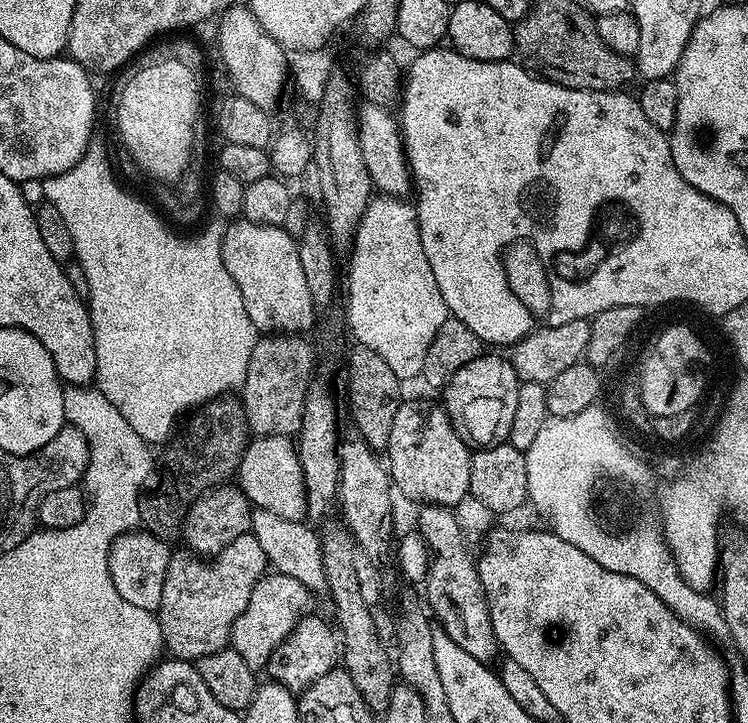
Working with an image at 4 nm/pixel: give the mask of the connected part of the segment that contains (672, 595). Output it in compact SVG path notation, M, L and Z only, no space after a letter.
M600 411L584 412L576 420L549 418L524 453L528 500L544 515L558 538L590 554L598 566L638 578L674 614L701 633L721 631L724 614L711 595L690 587L682 578L664 541L658 512L651 508L650 479L643 464L620 448Z

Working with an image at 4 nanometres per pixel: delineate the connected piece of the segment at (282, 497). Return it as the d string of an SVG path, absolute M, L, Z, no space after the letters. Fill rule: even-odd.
M284 435L253 437L240 459L236 484L246 494L253 507L269 510L272 514L291 521L300 521L307 517L300 456L291 437Z

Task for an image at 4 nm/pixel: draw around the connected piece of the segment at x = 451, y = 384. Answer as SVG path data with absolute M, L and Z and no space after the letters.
M481 354L474 362L466 362L442 389L442 403L450 422L469 449L479 450L503 444L514 423L514 409L518 407L518 390L522 381L516 376L511 359Z

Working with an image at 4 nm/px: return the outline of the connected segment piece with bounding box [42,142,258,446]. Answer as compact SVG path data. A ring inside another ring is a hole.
M99 142L88 145L84 156L73 168L65 168L64 171L55 173L43 181L43 199L62 214L62 222L66 222L66 230L70 230L70 238L74 238L75 259L86 272L87 281L90 284L90 296L86 301L90 322L94 330L94 354L96 355L96 378L95 387L114 406L118 406L118 414L134 426L134 430L150 446L160 446L175 433L178 421L185 414L207 400L215 400L217 396L223 396L239 389L246 378L246 370L250 366L250 354L254 354L254 346L258 339L258 329L254 322L250 322L250 314L246 314L246 306L242 302L242 294L230 278L230 270L226 270L222 258L222 242L224 241L225 225L208 224L197 236L179 236L171 232L162 221L156 217L156 212L148 204L143 204L136 196L131 196L126 189L120 188L116 176L112 173L112 164L108 161L108 152Z

